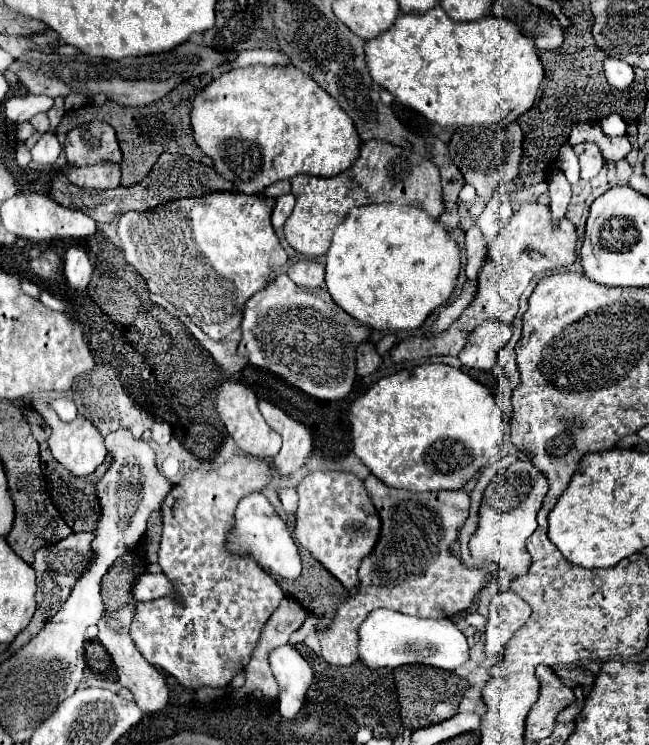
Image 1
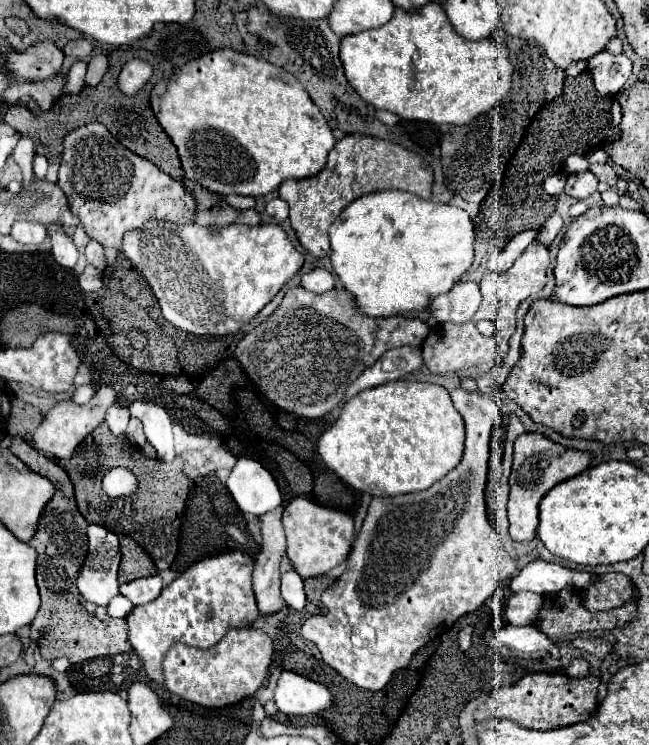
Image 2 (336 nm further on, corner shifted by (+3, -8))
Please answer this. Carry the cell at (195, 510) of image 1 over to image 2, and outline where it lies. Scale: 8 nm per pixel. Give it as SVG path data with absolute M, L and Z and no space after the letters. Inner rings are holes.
M230 551L208 557L188 567L174 583L162 589L160 597L148 605L138 605L126 617L130 643L144 663L150 679L162 683L162 657L174 641L198 649L214 647L230 627L248 627L258 617L252 591L254 561L242 551Z

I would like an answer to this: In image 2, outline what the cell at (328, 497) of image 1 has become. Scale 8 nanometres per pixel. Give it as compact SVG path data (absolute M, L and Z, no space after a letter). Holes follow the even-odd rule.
M296 497L284 507L282 521L288 537L288 557L300 577L318 577L348 557L354 539L354 521L348 513L316 505L306 497Z

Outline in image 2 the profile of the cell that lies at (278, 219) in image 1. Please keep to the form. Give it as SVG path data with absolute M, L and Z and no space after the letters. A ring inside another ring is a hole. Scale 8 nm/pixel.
M272 199L268 205L266 205L266 213L276 219L276 221L284 221L288 217L288 205L282 201L282 199Z

